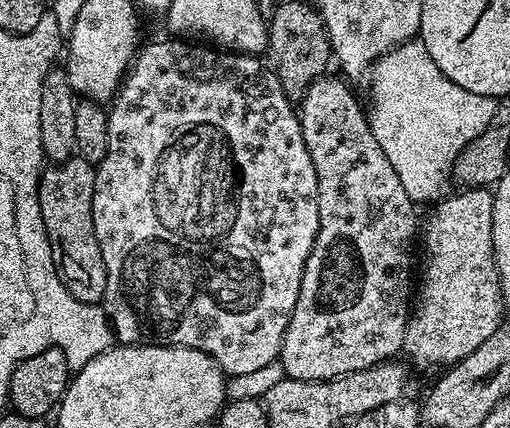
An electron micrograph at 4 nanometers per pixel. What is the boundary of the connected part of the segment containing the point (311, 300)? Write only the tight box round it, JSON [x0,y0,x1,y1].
[279,75,418,381]

